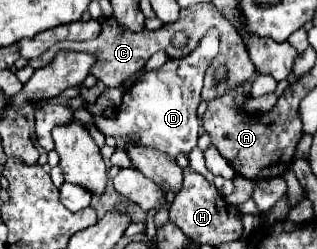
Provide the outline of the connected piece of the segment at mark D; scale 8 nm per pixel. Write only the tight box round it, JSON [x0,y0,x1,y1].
[92,29,218,157]

